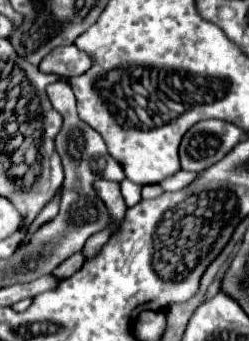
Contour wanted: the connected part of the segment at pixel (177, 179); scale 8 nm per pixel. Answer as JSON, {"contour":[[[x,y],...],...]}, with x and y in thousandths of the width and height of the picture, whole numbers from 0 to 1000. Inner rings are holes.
{"contour":[[[719,499],[719,504],[703,504],[695,516],[647,528],[639,545],[647,545],[655,557],[735,557],[743,545],[759,545],[759,534],[775,534],[783,516],[791,516],[791,510],[767,510],[767,504]]]}

